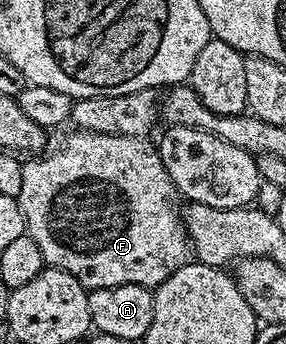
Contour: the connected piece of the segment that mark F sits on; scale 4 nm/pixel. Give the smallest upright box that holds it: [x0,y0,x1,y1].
[18,131,189,291]

